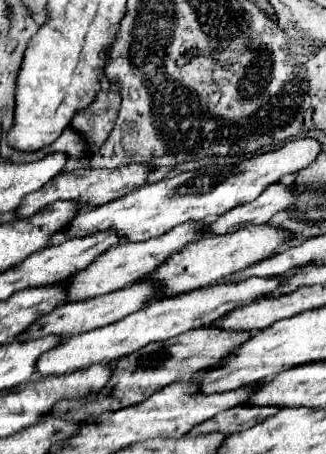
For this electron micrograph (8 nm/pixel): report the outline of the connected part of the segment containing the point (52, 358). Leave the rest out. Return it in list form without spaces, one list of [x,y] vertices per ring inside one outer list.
[[[287,273],[281,279],[253,277],[243,283],[231,283],[231,285],[217,283],[209,289],[197,289],[197,291],[181,293],[177,297],[165,297],[165,299],[153,301],[151,305],[147,305],[147,309],[139,309],[139,313],[131,313],[131,317],[123,317],[123,321],[105,325],[103,329],[87,331],[83,335],[69,337],[63,345],[59,345],[59,349],[49,349],[47,353],[43,353],[43,357],[39,357],[39,365],[35,365],[37,373],[41,377],[45,377],[45,375],[59,375],[59,373],[73,373],[75,369],[87,369],[93,363],[111,363],[119,357],[135,353],[137,349],[145,347],[147,343],[165,341],[165,339],[185,333],[185,331],[209,325],[209,323],[221,319],[223,315],[227,315],[229,311],[255,301],[259,295],[275,291],[287,277],[291,277],[291,273]]]

